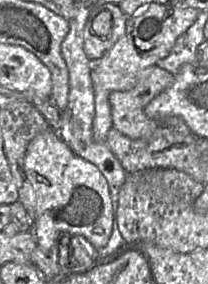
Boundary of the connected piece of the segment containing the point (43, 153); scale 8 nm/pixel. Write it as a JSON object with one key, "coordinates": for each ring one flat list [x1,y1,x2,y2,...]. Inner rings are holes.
{"coordinates":[[48,128,30,141,24,172,35,195,33,232,40,249,58,248,63,234,83,236,96,250,107,244,115,211,106,181,97,166,73,154,56,129]]}

